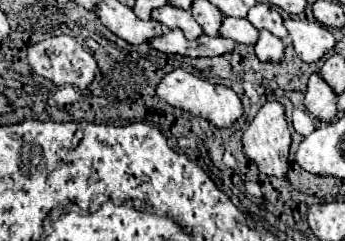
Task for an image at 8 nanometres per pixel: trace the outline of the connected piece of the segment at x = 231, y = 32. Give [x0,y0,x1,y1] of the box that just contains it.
[219,17,259,45]

